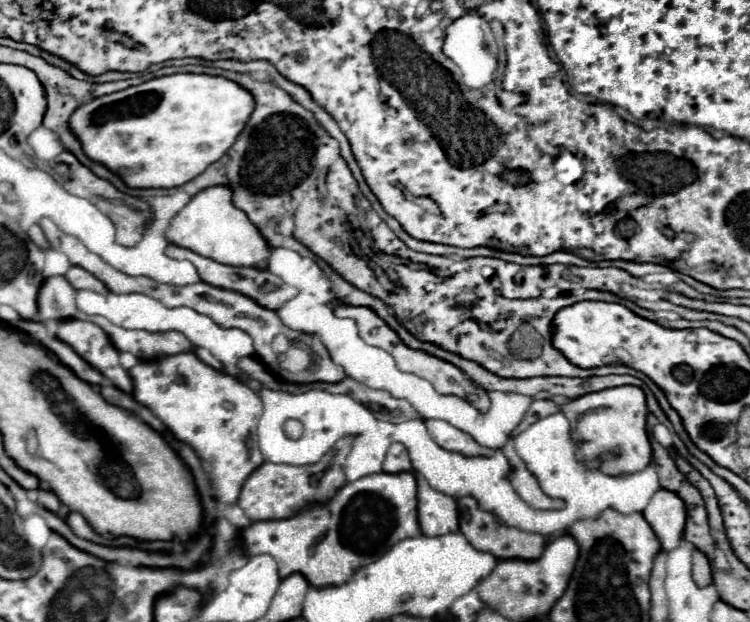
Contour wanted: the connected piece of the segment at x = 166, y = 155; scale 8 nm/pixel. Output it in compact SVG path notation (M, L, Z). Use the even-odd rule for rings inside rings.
M172 74L172 76L152 78L152 80L148 80L148 82L140 84L140 86L130 86L130 88L122 90L122 92L106 94L106 96L94 98L92 102L86 102L84 106L78 106L74 110L74 114L72 114L72 118L68 120L68 128L80 140L84 154L92 162L98 162L98 164L106 166L108 170L112 170L114 174L118 174L128 188L178 188L178 186L184 186L186 182L194 180L196 176L200 176L210 164L214 164L218 158L222 158L226 154L226 150L232 146L232 142L240 134L240 130L246 126L252 110L254 110L252 94L248 94L244 88L240 88L238 84L234 84L234 82L226 80L226 78L206 76L206 74Z

